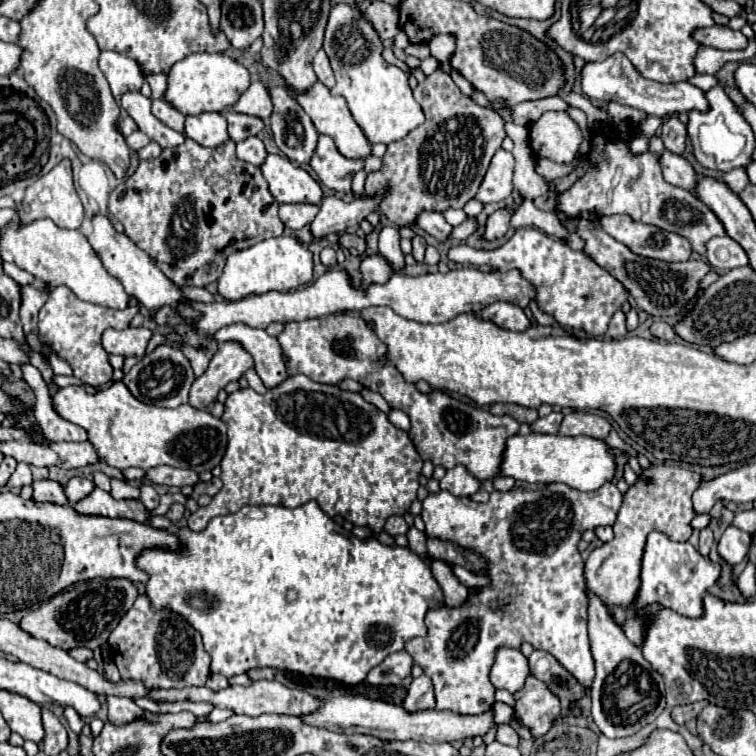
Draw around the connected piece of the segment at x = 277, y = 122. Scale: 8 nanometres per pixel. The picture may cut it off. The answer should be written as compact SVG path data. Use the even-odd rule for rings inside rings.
M270 87L270 95L274 103L270 127L278 149L298 165L310 163L318 145L318 131L312 119L284 87Z

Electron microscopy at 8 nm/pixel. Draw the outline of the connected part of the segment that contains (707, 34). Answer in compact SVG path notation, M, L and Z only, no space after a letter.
M714 25L702 31L694 33L694 39L698 39L706 47L714 49L746 49L748 39L742 35L742 31L732 31L722 25Z

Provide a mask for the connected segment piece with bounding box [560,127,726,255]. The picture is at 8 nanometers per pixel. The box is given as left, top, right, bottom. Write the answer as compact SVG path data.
M614 127L612 131L618 133L618 141L606 139L602 135L596 135L590 149L590 159L596 165L590 173L586 173L572 189L560 195L560 207L568 215L586 215L596 213L600 217L624 213L630 215L634 221L656 225L664 231L678 233L686 237L692 245L692 249L700 255L706 253L706 243L712 237L726 235L726 229L722 221L714 215L712 209L708 209L698 197L694 197L690 191L666 183L662 177L662 169L658 167L658 157L652 153L640 153L632 155L626 141L630 127Z

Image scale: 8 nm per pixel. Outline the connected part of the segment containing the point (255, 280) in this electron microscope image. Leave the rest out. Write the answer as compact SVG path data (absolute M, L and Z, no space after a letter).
M280 235L266 239L248 249L236 251L226 261L224 273L218 279L218 291L228 301L240 301L250 295L264 295L268 291L292 291L312 281L314 263L312 253L298 241L296 235Z

